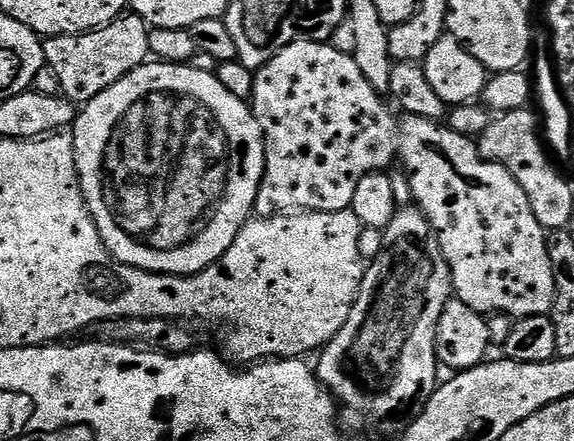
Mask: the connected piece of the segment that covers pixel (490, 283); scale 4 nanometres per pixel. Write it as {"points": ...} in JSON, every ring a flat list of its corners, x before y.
{"points":[[297,41,288,47,284,47,268,64,262,66,254,74,254,95,252,108,254,118,262,128,262,138,266,144,266,162,264,163,264,175,256,195,254,213,258,217,273,217,276,211,305,211,308,213,339,213,349,209,352,203,352,195,356,195,356,187,360,179,364,179,369,173,380,173,391,168,390,153,398,153,402,160,401,168,405,170,411,185,413,204,428,219,428,223,434,228,438,236,440,251,450,268,450,283,453,296,460,303,472,307,472,311,483,315,502,314,511,319,524,317,545,317,554,307,554,276,552,275,552,263,548,259,548,247,546,246,547,230,536,223,536,215,532,215,532,203,528,203,528,195,524,195,524,187,516,183,516,179,508,170,495,163,487,161,482,156,477,144,464,133,458,133,445,124,429,121,423,117,403,116,403,121,398,121,399,114,393,108,385,105,384,97,378,94,364,77,360,67,349,53,336,51,328,43,320,41]]}

